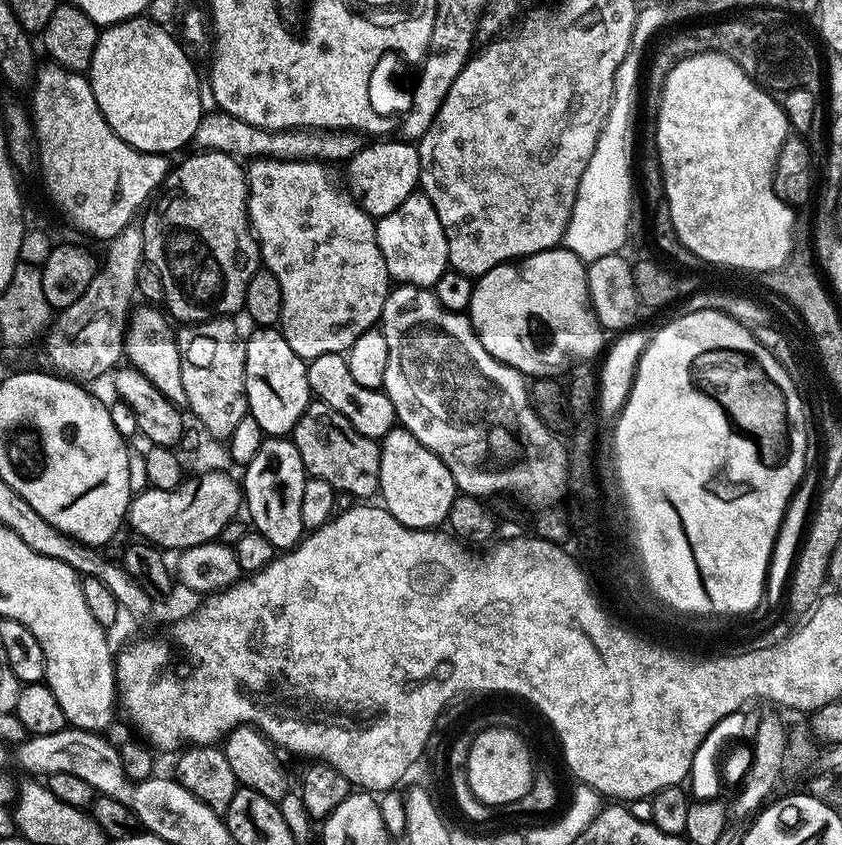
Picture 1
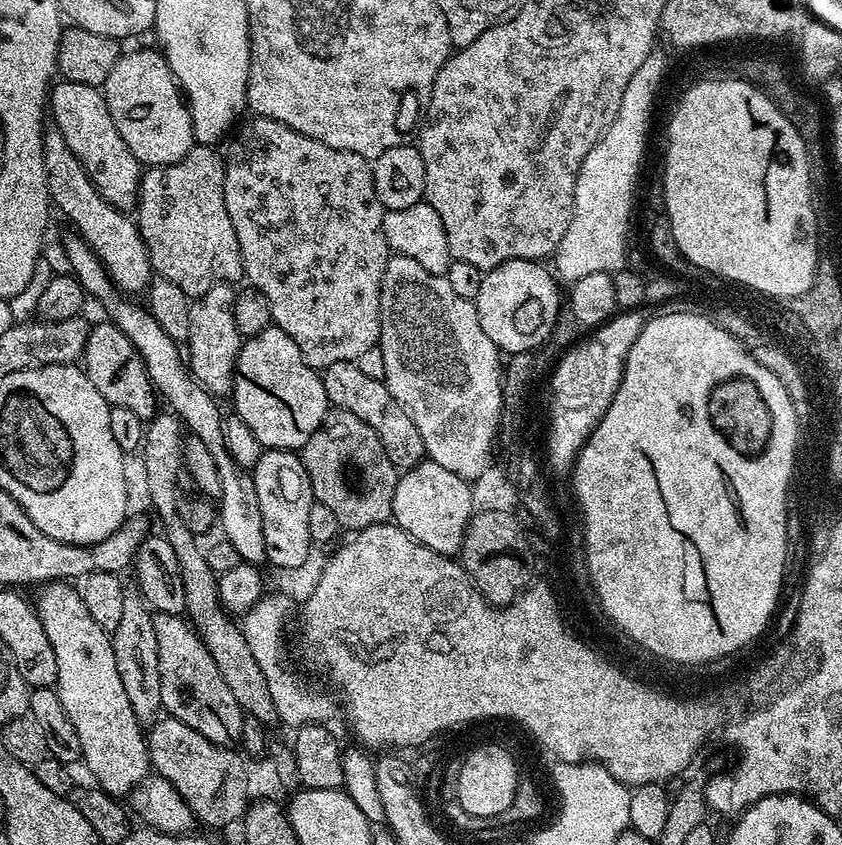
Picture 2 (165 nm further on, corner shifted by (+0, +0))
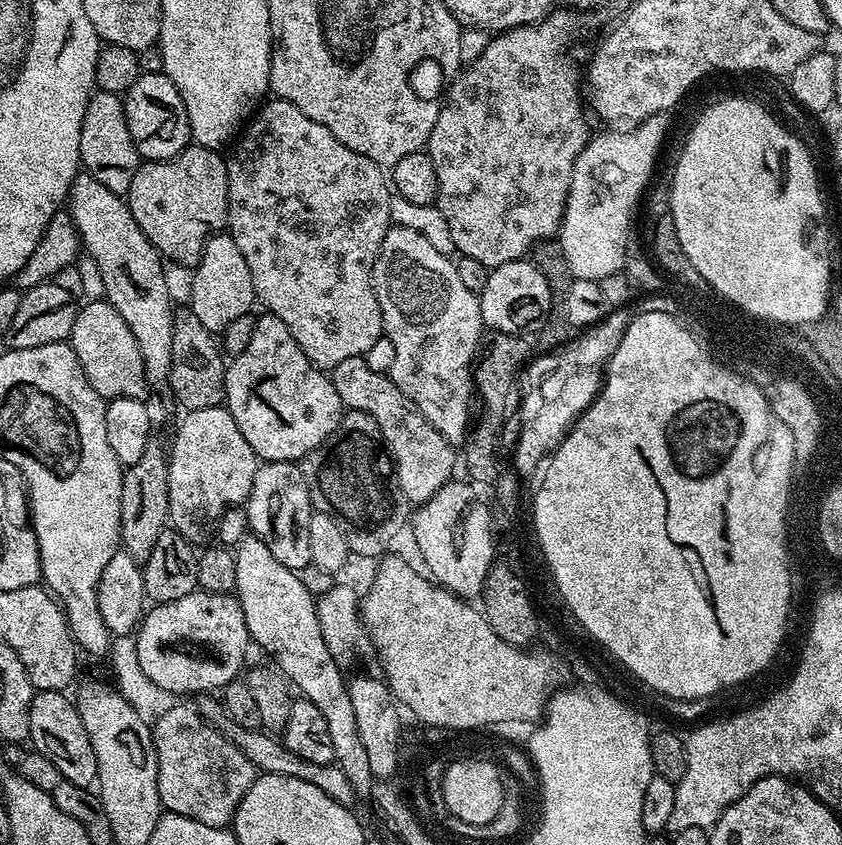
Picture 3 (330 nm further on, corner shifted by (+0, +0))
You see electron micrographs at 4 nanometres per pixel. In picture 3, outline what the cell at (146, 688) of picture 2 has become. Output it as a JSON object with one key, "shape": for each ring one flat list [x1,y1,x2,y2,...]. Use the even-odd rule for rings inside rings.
{"shape":[[153,438,148,441,146,451,138,462,124,468,122,498,120,499,120,543,123,551,130,554,140,565,144,565,158,542,158,534,169,527,170,490,168,489,169,453]]}

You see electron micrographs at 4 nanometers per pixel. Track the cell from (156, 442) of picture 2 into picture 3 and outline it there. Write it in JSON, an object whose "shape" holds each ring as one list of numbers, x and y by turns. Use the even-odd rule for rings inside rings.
{"shape":[[81,171,74,178,68,191,66,211,76,227,79,243,86,256,96,260,108,303,114,306,114,310,118,310,118,314,122,314,122,322,130,326,130,334,134,334,134,342,138,342,138,351,142,354,142,366,149,389,167,389,174,354,176,312,174,307,172,308,172,292,168,289,168,280,164,277,165,261,155,246,148,241,146,234,142,234,138,222,134,222,134,214,130,214,127,199,119,192,106,190,106,186,102,186,102,182,98,182,98,178,94,178,89,172]]}

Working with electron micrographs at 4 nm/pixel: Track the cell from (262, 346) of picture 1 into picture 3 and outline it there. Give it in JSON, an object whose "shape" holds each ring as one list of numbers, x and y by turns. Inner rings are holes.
{"shape":[[260,314,256,316,254,334,250,343,242,354,231,357,230,363,224,370,224,399,228,413,238,422,238,430,242,430,242,438,250,442,250,450,261,461,282,462,290,460,299,462,303,460,310,450,314,450,338,426,340,417,346,409,344,403,338,398,338,390,334,390,327,371,316,368,306,354,294,342,294,334,286,330,286,326,276,316]]}

